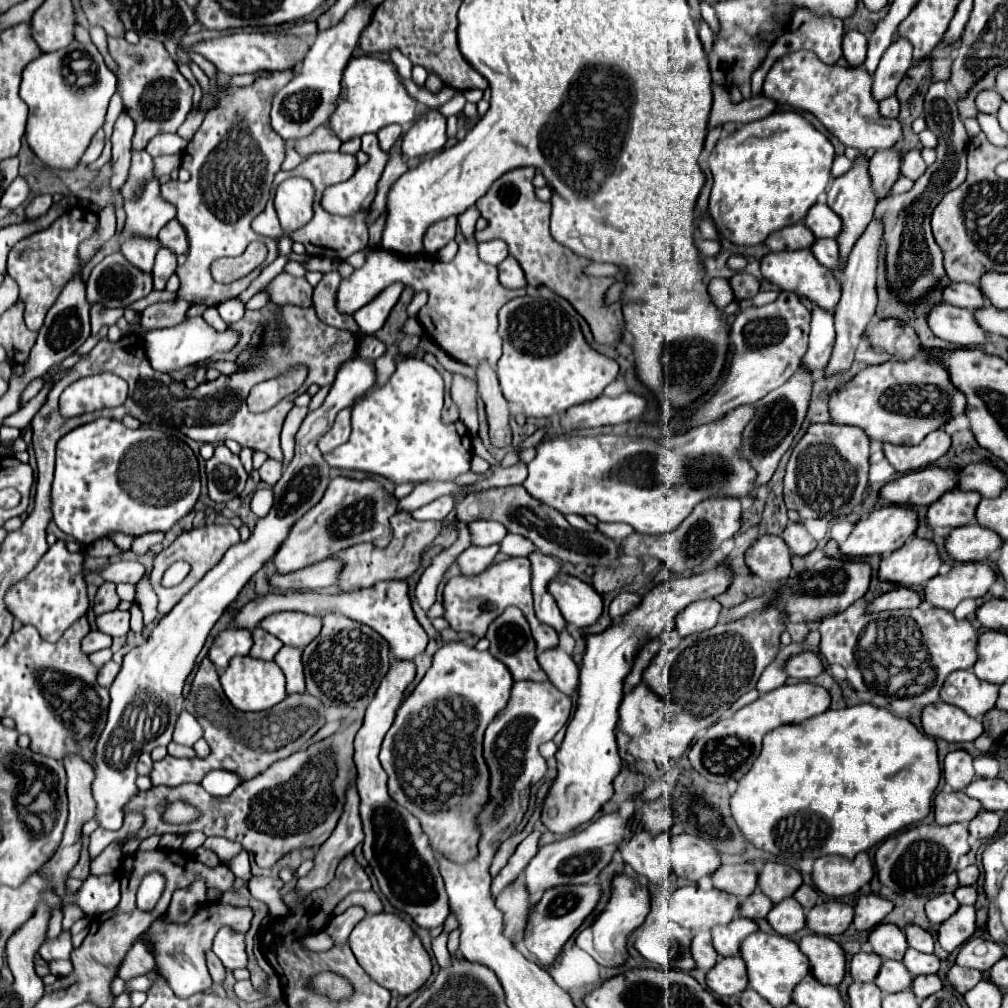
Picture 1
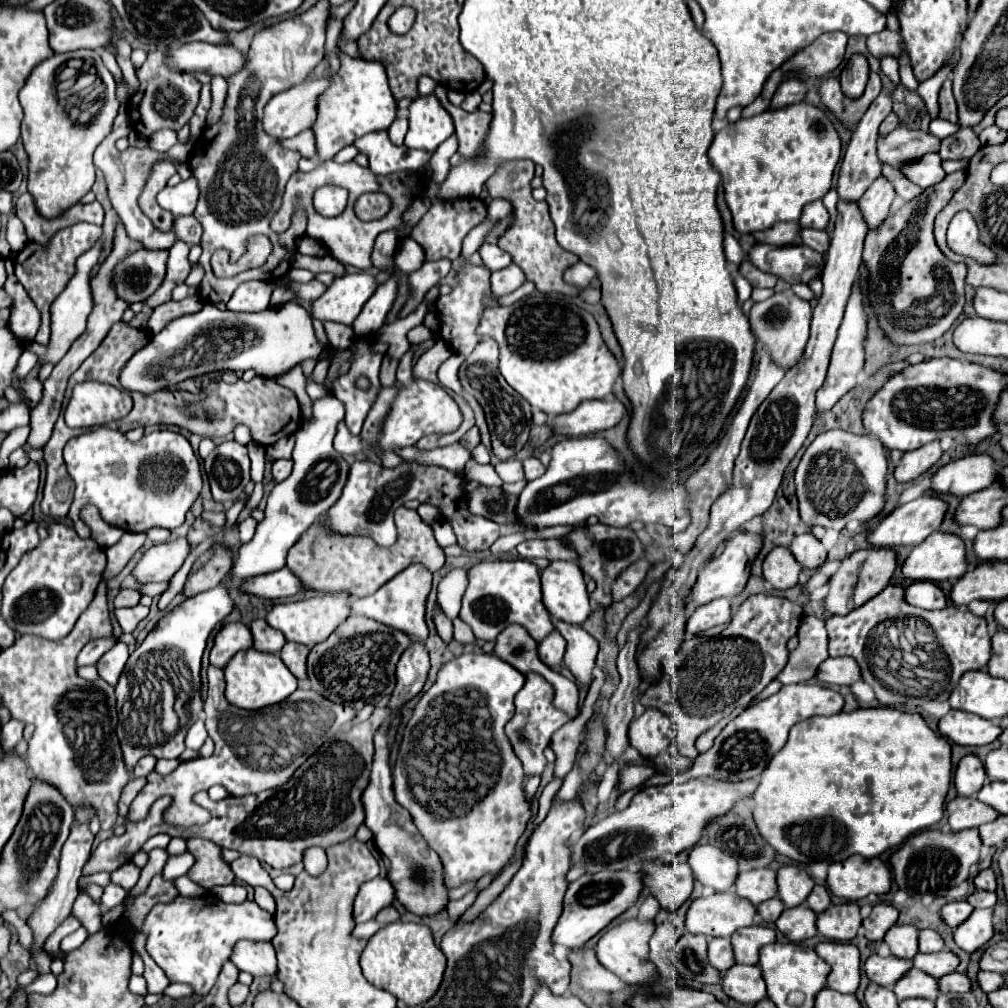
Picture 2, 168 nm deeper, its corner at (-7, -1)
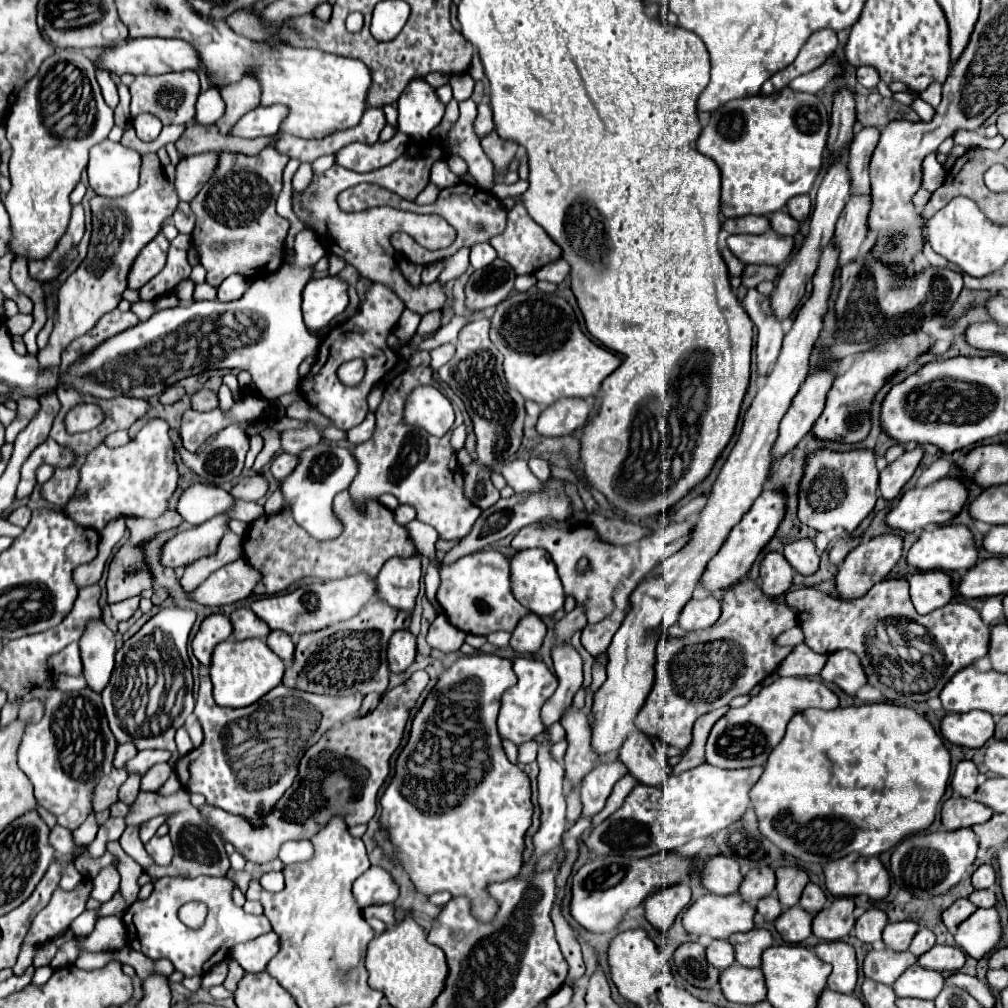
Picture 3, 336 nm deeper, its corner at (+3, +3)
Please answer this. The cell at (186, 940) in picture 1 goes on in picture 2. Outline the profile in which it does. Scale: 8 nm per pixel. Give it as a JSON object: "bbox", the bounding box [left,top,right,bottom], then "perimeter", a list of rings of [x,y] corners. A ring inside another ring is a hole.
{"bbox":[142,894,278,996],"perimeter":[[[178,894],[176,900],[168,904],[156,904],[148,912],[148,916],[144,918],[142,932],[146,934],[146,952],[166,972],[170,982],[186,982],[194,988],[196,996],[206,996],[210,988],[216,984],[220,968],[230,958],[232,948],[238,940],[272,940],[278,928],[274,924],[274,916],[262,910],[256,902],[246,900],[242,904],[226,904],[214,894],[204,894],[198,898],[192,898],[192,896],[186,898]]]}

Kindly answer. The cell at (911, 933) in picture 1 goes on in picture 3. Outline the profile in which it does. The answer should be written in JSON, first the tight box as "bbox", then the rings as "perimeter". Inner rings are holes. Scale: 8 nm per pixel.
{"bbox":[910,928,936,956],"perimeter":[[[920,928],[920,930],[916,932],[916,936],[912,938],[910,952],[912,952],[914,956],[920,956],[920,954],[928,952],[934,944],[936,944],[936,936],[934,936],[934,932],[928,930],[928,928]]]}

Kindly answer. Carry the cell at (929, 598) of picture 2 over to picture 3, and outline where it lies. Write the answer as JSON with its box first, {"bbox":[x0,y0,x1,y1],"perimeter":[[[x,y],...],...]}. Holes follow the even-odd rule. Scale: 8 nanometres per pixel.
{"bbox":[910,572,952,614],"perimeter":[[[918,572],[910,578],[910,598],[918,614],[928,614],[952,600],[952,582],[944,572]]]}

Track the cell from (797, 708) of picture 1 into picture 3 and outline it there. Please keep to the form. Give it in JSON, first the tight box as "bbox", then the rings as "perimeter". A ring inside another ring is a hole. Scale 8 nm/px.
{"bbox":[706,678,838,768],"perimeter":[[[778,678],[752,696],[742,708],[730,708],[712,728],[706,744],[706,762],[718,768],[750,768],[768,760],[774,746],[784,738],[788,720],[806,708],[834,710],[838,708],[836,694],[820,680],[808,678]]]}

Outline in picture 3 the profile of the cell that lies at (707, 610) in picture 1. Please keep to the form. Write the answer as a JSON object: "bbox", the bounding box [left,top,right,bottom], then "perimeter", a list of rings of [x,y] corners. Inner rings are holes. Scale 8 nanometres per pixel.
{"bbox":[678,596,720,632],"perimeter":[[[714,596],[702,600],[690,600],[680,612],[678,626],[686,632],[712,626],[720,618],[720,602]]]}

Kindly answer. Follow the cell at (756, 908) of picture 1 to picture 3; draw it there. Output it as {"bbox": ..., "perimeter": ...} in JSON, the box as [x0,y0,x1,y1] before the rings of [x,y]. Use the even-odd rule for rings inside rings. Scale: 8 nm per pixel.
{"bbox":[756,894,782,922],"perimeter":[[[770,894],[770,896],[766,896],[766,898],[762,898],[762,900],[758,902],[756,910],[758,910],[758,914],[762,914],[762,916],[764,916],[764,920],[772,922],[774,918],[778,918],[778,916],[780,916],[782,906],[778,904],[776,894]]]}

